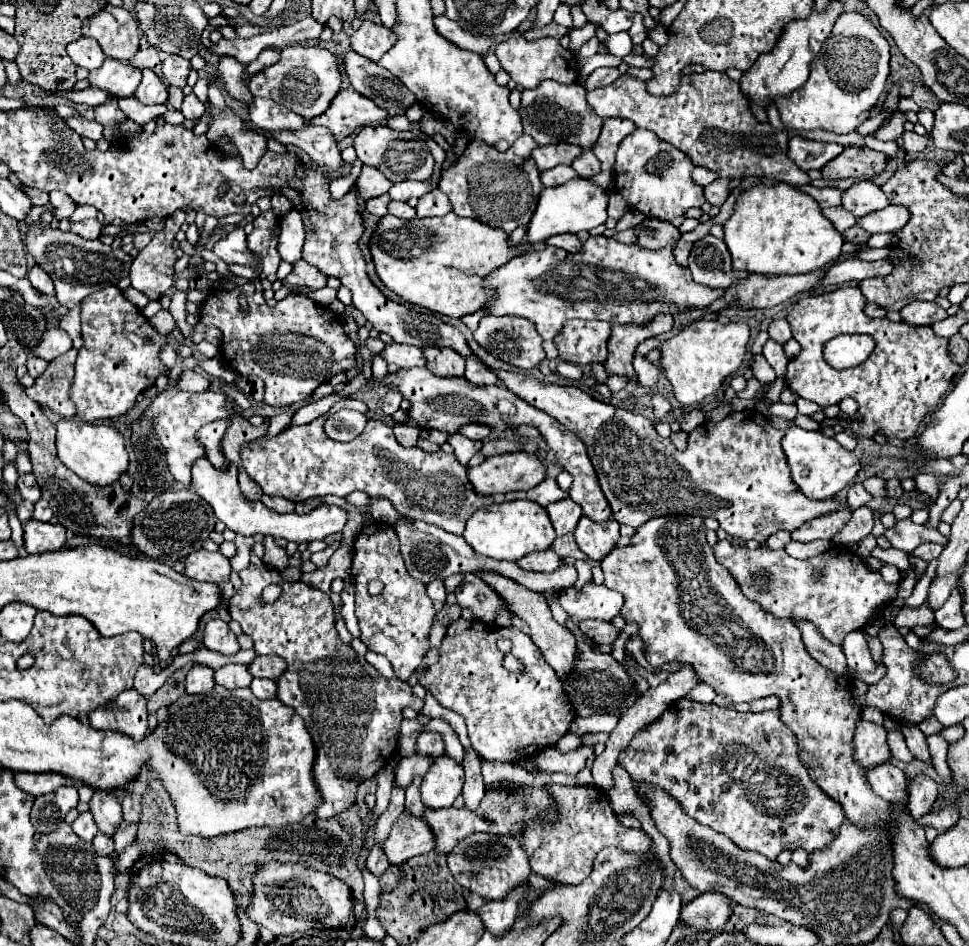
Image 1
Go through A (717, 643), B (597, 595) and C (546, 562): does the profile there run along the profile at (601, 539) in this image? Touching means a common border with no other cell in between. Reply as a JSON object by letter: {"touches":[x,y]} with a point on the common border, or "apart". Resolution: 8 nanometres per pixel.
{"A":{"touches":[607,555]},"B":"apart","C":"apart"}

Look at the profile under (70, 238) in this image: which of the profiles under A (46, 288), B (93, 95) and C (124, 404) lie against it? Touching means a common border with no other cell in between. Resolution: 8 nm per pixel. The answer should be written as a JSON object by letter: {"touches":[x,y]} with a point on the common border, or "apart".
{"A":{"touches":[49,276]},"B":"apart","C":{"touches":[97,290]}}

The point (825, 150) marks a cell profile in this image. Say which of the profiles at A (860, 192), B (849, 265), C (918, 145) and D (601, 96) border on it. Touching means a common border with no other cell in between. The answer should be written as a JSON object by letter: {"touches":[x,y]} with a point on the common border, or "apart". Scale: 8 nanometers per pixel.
{"A":"apart","B":"apart","C":"apart","D":{"touches":[791,159]}}

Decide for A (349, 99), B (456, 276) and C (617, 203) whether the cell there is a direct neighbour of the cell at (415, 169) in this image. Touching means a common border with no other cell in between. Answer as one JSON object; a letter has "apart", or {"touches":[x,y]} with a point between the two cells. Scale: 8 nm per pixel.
{"A":{"touches":[368,125]},"B":"apart","C":"apart"}

